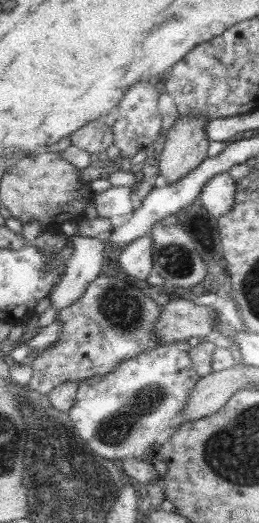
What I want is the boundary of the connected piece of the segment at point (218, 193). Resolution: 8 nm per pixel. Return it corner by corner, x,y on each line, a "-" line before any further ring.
229,172
214,175
201,189
199,199
211,217
219,219
235,204
236,180

